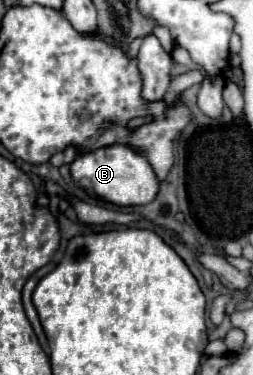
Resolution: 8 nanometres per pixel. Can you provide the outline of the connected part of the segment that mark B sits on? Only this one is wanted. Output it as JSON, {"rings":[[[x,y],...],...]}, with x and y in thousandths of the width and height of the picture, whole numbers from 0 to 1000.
{"rings":[[[427,387],[356,408],[308,413],[277,435],[277,467],[340,515],[419,531],[474,552],[538,552],[593,541],[625,515],[625,477],[569,413],[530,408],[498,387]]]}

